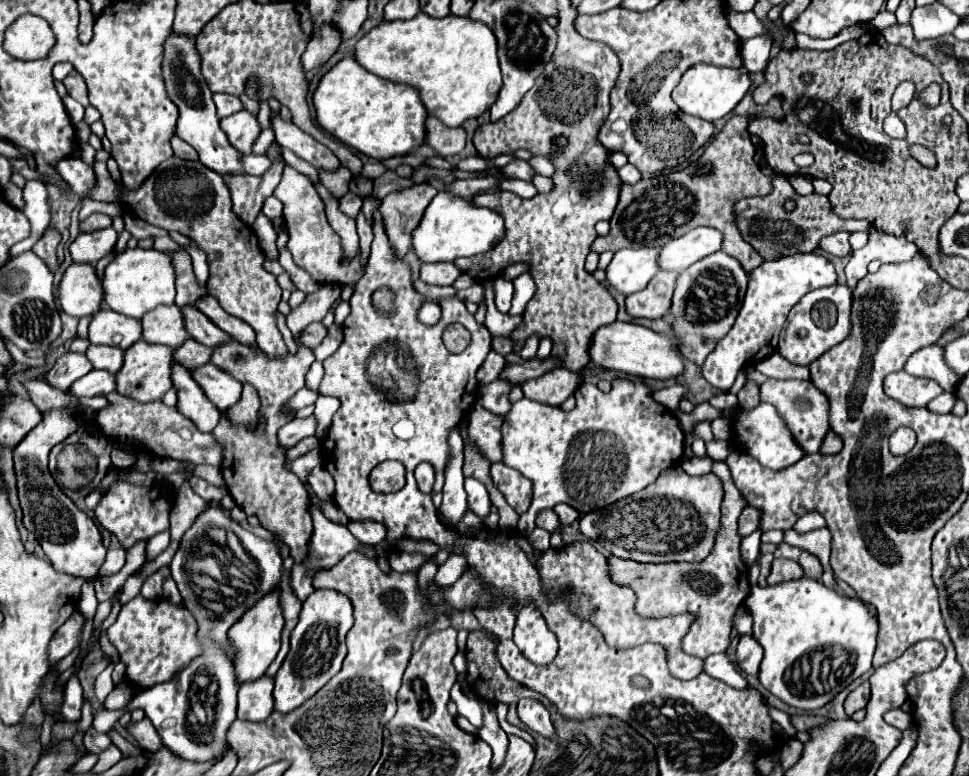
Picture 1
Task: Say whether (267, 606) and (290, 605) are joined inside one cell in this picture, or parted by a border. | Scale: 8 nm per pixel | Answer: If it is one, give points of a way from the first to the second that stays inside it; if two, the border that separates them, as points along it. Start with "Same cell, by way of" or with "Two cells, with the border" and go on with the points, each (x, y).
Two cells, with the border (266, 674), (268, 667), (274, 661), (280, 650), (281, 633), (285, 623), (279, 602), (279, 588)

